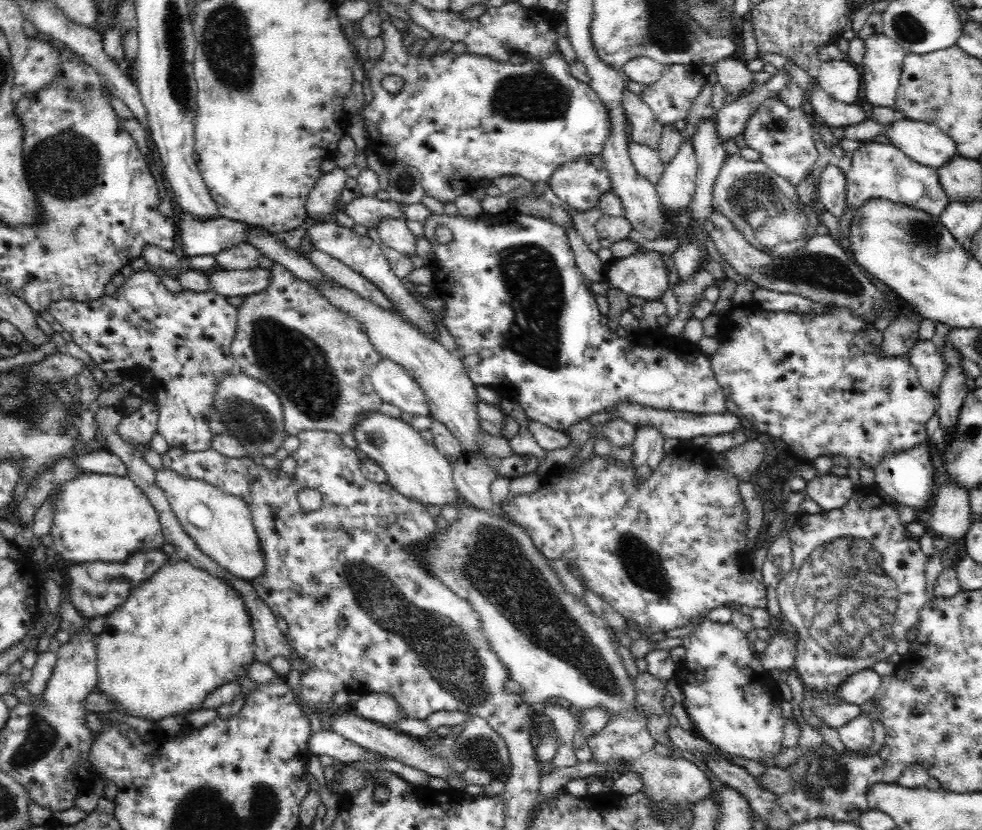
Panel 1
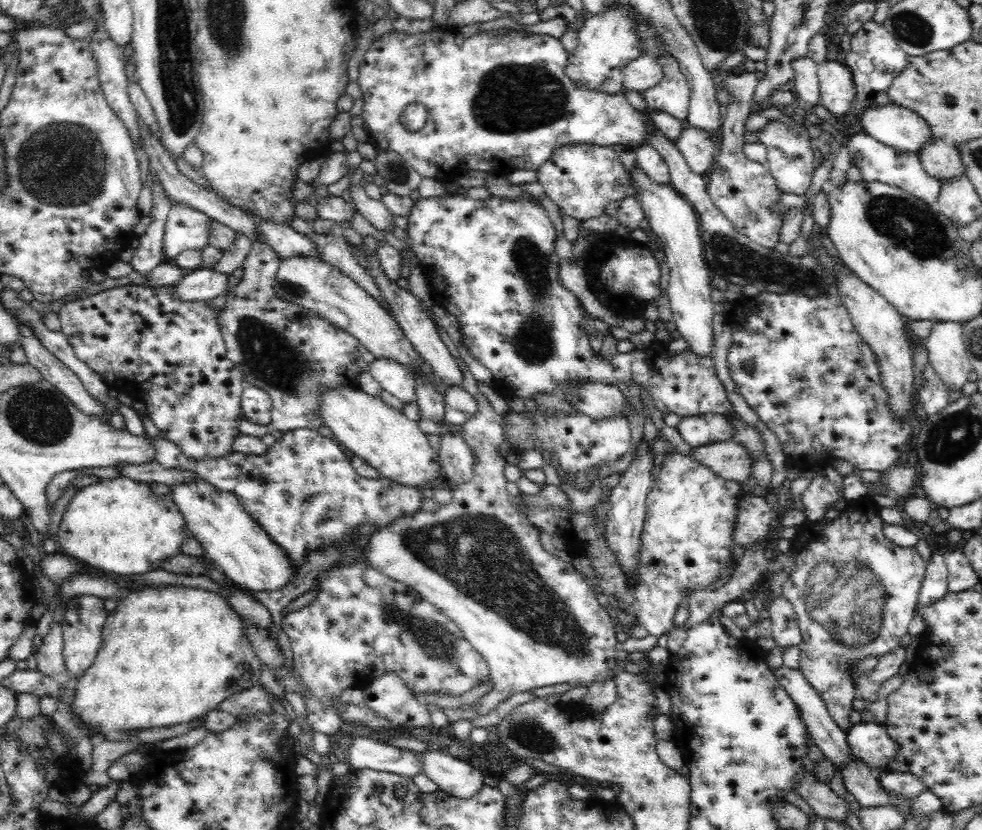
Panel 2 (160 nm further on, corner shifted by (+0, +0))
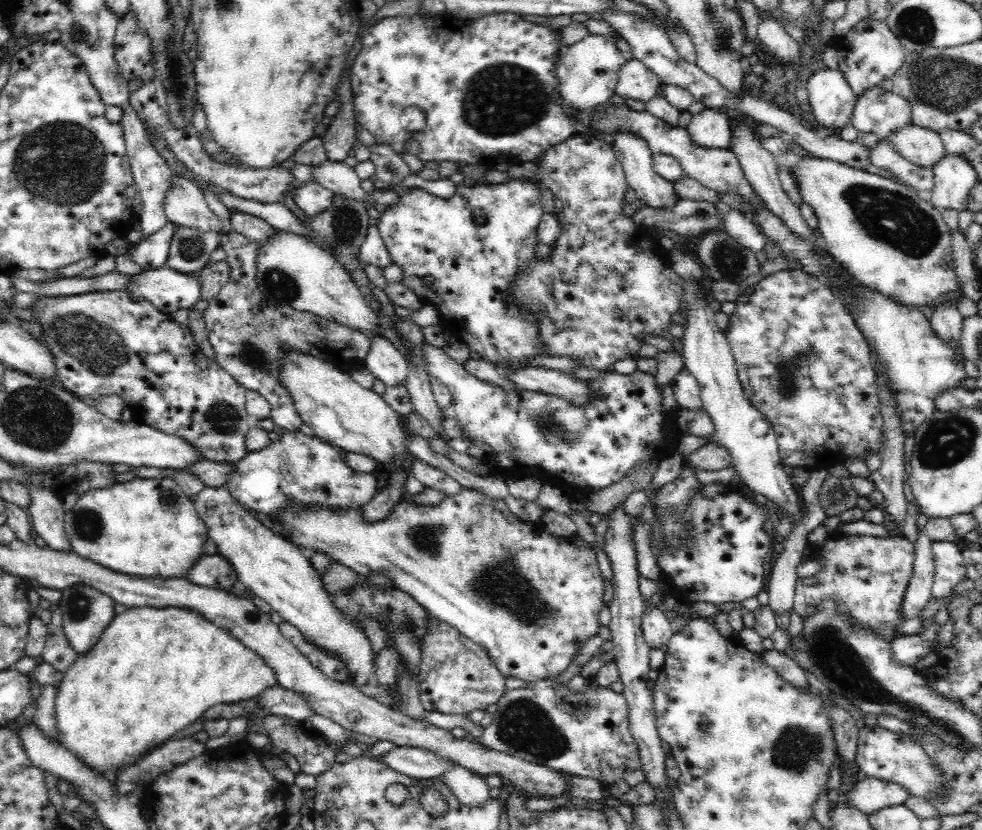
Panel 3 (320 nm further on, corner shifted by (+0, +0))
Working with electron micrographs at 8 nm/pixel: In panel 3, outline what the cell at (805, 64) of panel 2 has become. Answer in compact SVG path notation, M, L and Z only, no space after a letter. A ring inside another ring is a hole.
M762 20L758 24L758 40L768 46L778 59L786 62L800 60L800 48L795 40L788 36L780 22L775 20Z

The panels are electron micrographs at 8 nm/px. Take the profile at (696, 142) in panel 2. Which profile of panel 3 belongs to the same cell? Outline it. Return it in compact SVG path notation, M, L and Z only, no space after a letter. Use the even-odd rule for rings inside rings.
M705 107L692 116L687 128L696 145L708 149L728 149L732 137L731 126L731 113Z

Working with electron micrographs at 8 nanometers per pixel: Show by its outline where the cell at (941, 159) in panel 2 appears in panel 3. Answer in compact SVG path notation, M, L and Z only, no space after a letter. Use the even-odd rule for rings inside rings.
M914 123L908 125L893 131L884 140L910 162L932 168L944 156L945 149L940 136L937 132Z

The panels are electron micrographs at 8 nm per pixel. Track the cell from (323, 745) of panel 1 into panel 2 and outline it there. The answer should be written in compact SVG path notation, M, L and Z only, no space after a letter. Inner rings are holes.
M353 738L347 758L351 766L356 768L369 768L412 778L423 773L422 754L402 750L374 738Z

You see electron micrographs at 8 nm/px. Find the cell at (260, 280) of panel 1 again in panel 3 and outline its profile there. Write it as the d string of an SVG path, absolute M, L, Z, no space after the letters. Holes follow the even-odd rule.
M162 266L157 270L143 271L138 275L127 276L126 286L122 288L122 294L128 294L131 300L144 299L156 309L169 315L180 308L189 309L200 298L200 280L196 274L183 274Z

